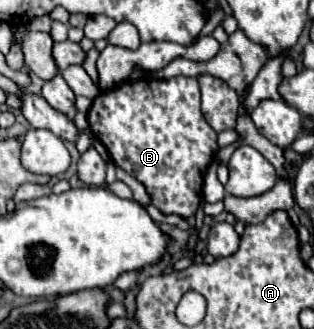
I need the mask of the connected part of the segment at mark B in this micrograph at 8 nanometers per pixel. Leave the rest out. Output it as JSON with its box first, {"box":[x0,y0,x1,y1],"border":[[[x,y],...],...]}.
{"box":[88,77,218,219],"border":[[[172,77],[172,79],[140,79],[124,81],[110,91],[102,91],[88,111],[88,123],[92,133],[106,145],[112,161],[136,177],[146,189],[152,203],[164,215],[180,215],[184,219],[194,217],[202,203],[202,181],[210,161],[218,151],[218,133],[206,123],[200,111],[198,79],[194,77]]]}

